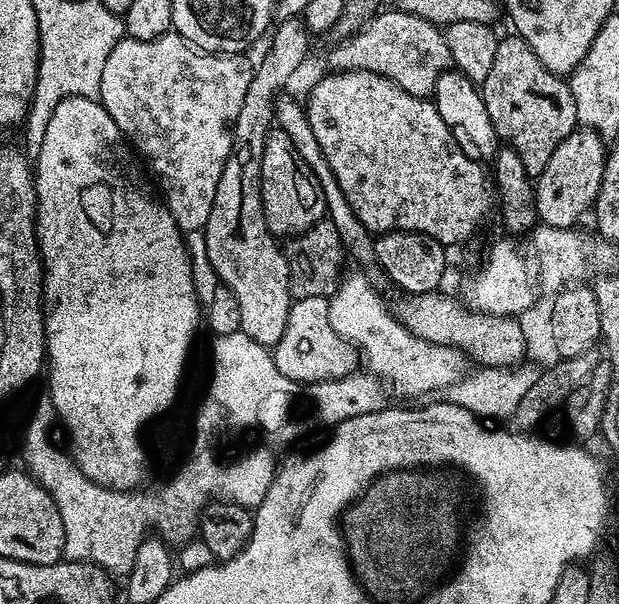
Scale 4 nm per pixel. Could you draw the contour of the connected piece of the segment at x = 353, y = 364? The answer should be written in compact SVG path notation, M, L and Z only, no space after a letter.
M326 296L295 300L289 310L289 322L285 322L285 334L281 334L281 342L273 345L277 370L296 385L310 386L319 381L337 380L350 376L360 367L361 356L355 345L333 330L328 303Z

